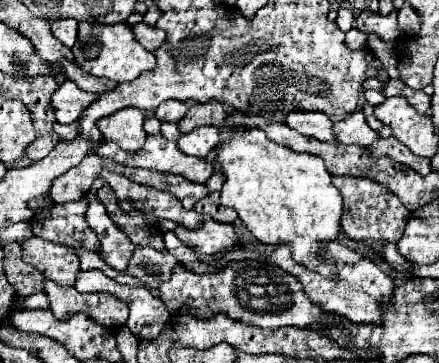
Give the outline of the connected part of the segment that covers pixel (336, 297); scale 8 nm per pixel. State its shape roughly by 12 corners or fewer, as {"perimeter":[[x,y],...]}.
{"perimeter":[[341,249],[339,279],[289,259],[271,261],[299,279],[309,301],[351,323],[383,323],[393,279],[371,259]]}

